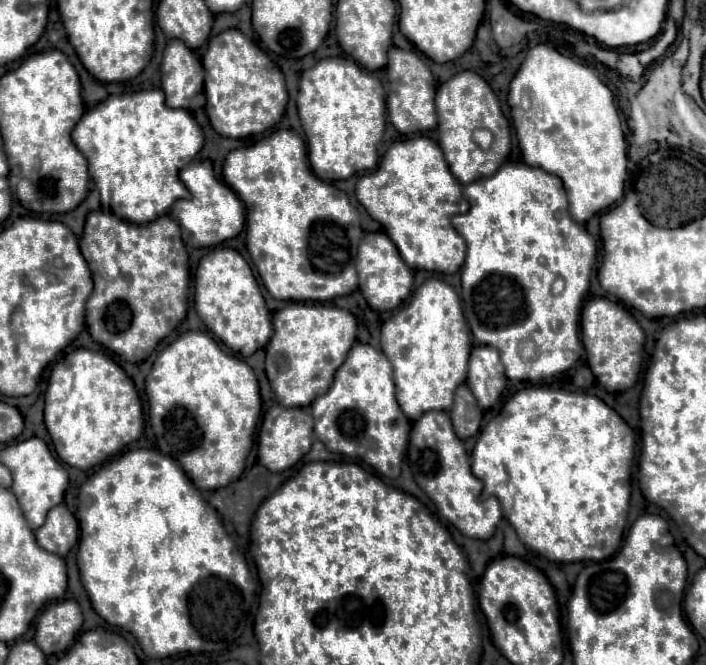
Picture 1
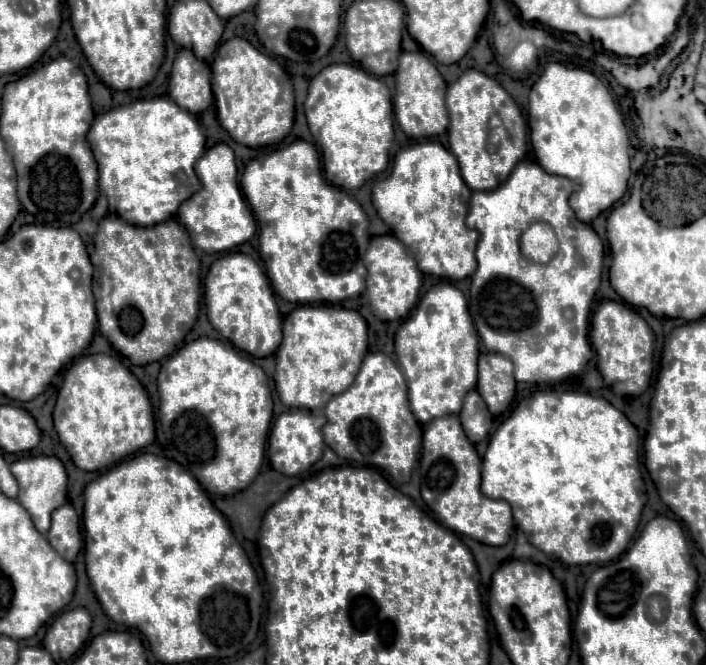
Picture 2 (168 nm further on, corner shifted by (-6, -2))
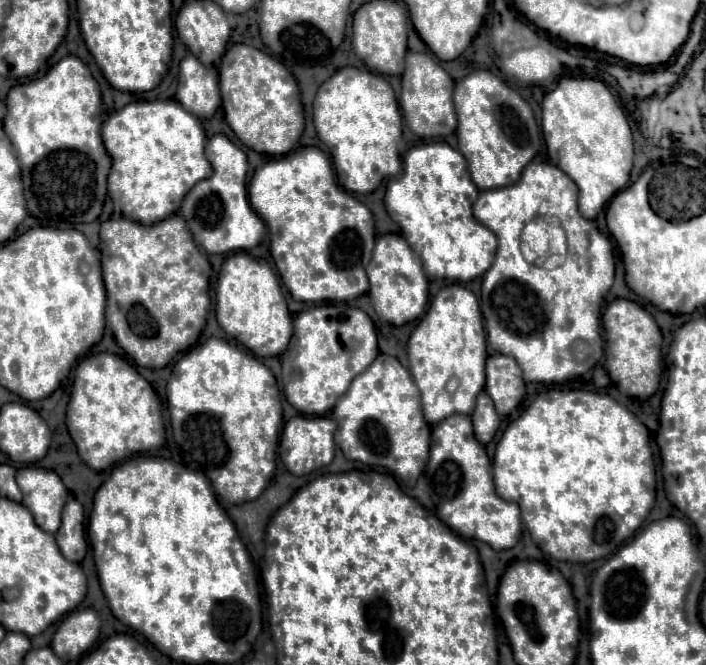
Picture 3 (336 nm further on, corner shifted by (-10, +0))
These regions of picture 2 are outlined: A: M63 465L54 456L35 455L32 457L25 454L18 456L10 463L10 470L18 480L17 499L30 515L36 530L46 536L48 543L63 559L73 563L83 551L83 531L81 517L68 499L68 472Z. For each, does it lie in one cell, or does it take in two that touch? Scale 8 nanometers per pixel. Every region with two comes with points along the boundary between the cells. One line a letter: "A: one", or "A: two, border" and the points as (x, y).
A: two, border (68, 501), (51, 514), (46, 535)

